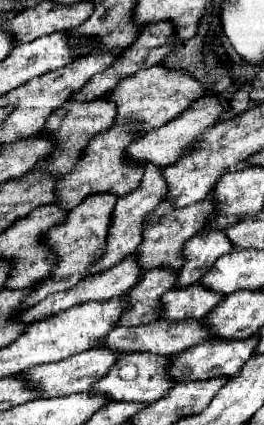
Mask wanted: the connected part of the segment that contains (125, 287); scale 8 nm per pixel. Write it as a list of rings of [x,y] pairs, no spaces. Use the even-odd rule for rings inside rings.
[[[134,255],[126,257],[124,261],[120,261],[118,265],[114,265],[112,269],[104,271],[104,273],[98,273],[98,275],[90,275],[86,277],[86,281],[80,281],[74,289],[68,289],[68,291],[62,291],[62,293],[52,293],[50,297],[46,297],[44,301],[40,301],[38,305],[34,305],[32,309],[20,313],[20,321],[22,323],[34,323],[34,321],[42,321],[46,317],[52,317],[56,313],[62,313],[74,305],[80,305],[80,303],[88,303],[88,301],[108,301],[112,297],[122,297],[122,293],[128,293],[136,283],[138,283],[138,277],[140,277],[142,269],[140,265],[134,261]]]

